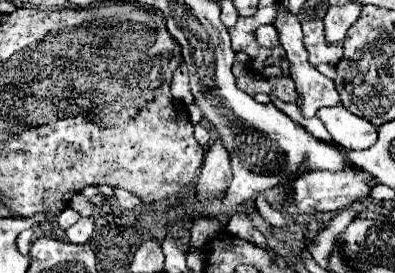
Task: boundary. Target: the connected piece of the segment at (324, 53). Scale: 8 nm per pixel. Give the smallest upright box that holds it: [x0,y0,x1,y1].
[303,17,343,67]

